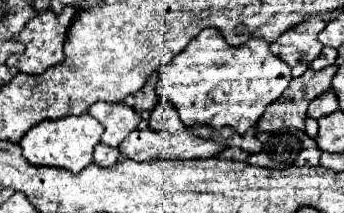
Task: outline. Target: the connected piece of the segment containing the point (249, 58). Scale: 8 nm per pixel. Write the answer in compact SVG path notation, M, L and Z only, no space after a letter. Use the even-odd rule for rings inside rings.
M206 28L172 62L160 68L158 96L174 104L184 126L232 126L246 134L260 120L264 108L288 88L290 70L288 64L270 52L266 40L250 38L240 46L230 46L220 32Z

